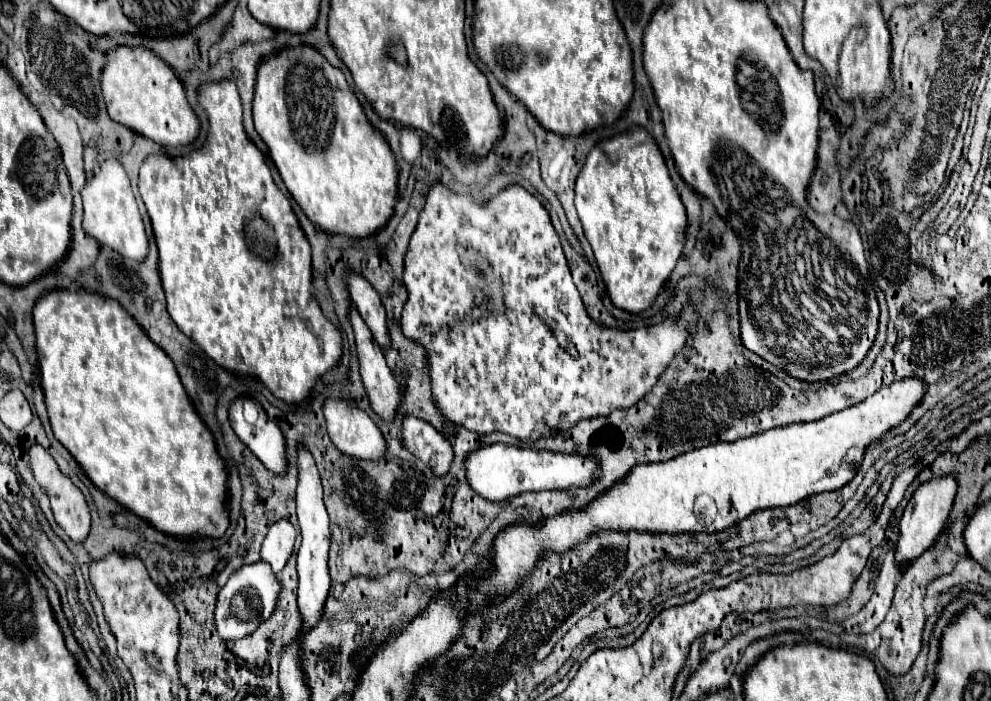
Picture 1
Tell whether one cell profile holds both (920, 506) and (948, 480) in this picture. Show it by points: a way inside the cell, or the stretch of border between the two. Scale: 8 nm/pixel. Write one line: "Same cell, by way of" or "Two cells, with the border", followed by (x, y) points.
Same cell, by way of (935, 490)

